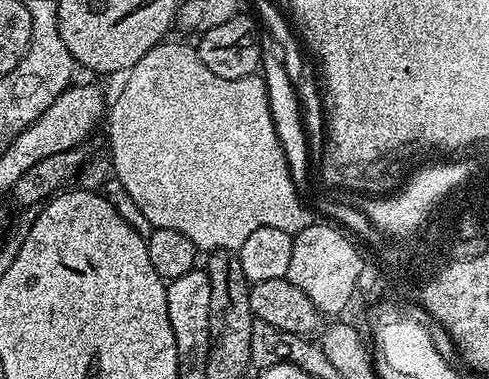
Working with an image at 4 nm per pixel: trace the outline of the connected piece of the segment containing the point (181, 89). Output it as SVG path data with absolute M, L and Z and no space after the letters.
M166 40L161 42L139 64L135 64L132 70L128 71L124 79L125 87L121 90L121 95L117 99L112 99L111 109L107 114L107 126L109 122L109 150L113 153L112 173L122 182L137 205L140 217L146 222L150 222L150 227L162 230L171 228L175 232L183 232L187 240L197 247L201 252L212 252L215 250L238 251L251 236L251 232L256 232L259 228L279 228L288 234L298 234L303 232L303 228L310 226L314 222L314 215L309 215L307 207L301 203L302 195L297 186L293 183L291 172L287 168L287 160L283 156L283 148L279 144L279 136L275 136L275 124L271 120L271 108L269 107L269 93L265 87L265 80L260 76L252 76L235 80L225 80L220 76L215 76L207 65L203 64L198 51L191 45L184 46L181 42Z

